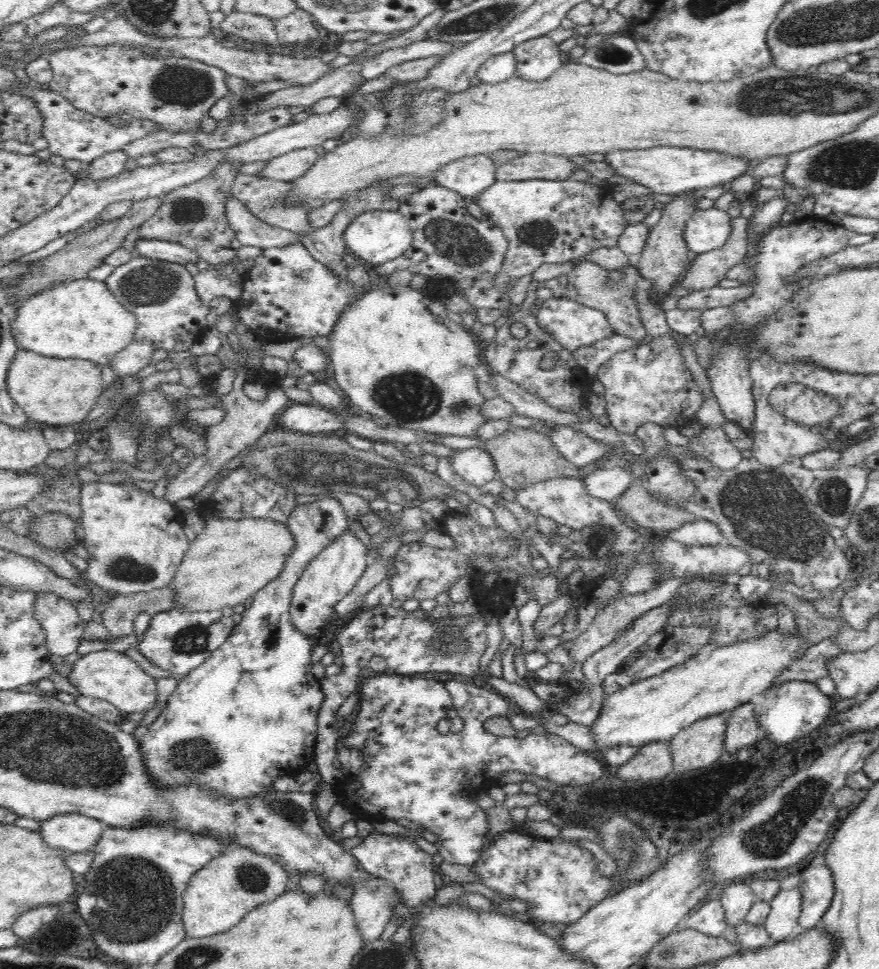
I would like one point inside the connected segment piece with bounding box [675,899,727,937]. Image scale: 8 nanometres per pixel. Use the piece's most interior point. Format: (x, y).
(710, 919)

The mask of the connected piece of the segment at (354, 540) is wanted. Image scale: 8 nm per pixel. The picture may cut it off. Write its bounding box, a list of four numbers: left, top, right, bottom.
[290,530,370,638]

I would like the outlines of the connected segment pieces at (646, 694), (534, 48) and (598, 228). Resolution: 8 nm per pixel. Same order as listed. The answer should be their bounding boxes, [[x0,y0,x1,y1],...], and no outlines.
[[589,628,801,757],[514,35,566,82],[476,180,628,290]]

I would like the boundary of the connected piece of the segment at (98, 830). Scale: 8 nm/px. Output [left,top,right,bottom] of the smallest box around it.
[40,814,104,853]

